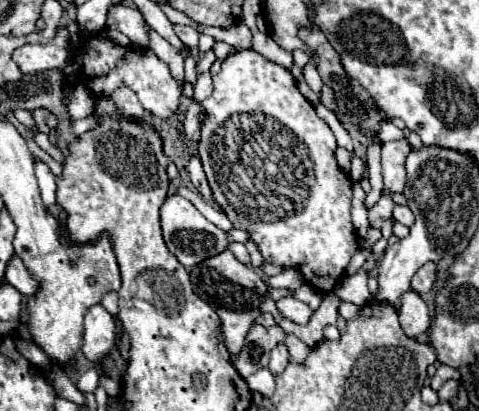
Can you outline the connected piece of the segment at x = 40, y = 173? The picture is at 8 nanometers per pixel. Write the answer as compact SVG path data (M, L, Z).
M37 158L35 160L35 172L37 172L37 180L39 180L39 188L41 188L41 198L43 198L43 204L45 208L49 210L49 206L53 206L57 200L55 200L55 190L57 190L57 184L55 184L55 176L53 172L49 170L49 166Z

